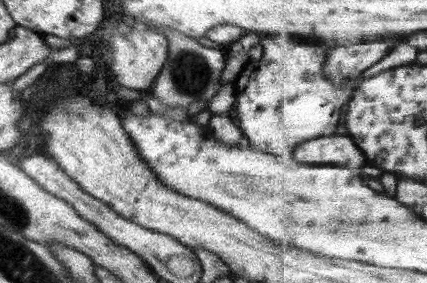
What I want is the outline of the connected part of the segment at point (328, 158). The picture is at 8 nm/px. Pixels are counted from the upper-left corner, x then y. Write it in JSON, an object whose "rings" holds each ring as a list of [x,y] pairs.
{"rings":[[[341,134],[309,140],[297,146],[293,156],[301,163],[337,163],[353,169],[363,168],[368,161],[352,136]]]}

